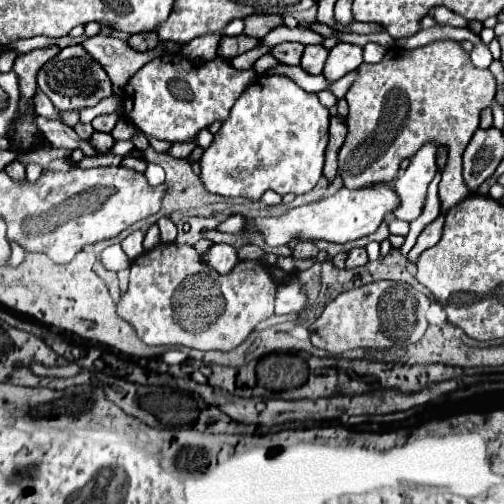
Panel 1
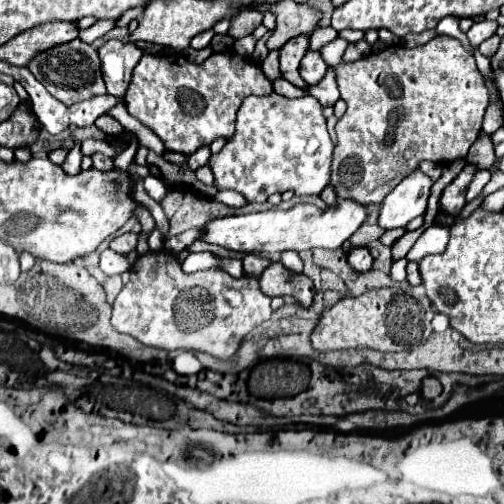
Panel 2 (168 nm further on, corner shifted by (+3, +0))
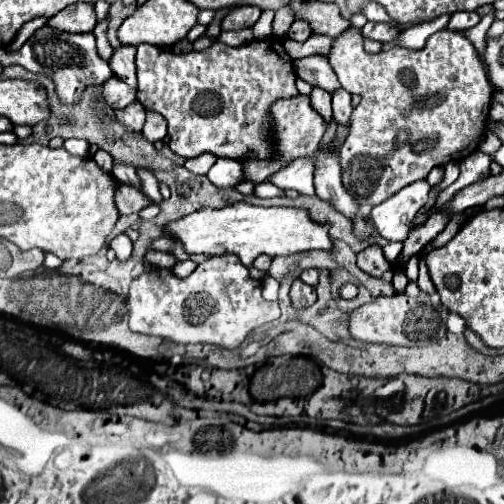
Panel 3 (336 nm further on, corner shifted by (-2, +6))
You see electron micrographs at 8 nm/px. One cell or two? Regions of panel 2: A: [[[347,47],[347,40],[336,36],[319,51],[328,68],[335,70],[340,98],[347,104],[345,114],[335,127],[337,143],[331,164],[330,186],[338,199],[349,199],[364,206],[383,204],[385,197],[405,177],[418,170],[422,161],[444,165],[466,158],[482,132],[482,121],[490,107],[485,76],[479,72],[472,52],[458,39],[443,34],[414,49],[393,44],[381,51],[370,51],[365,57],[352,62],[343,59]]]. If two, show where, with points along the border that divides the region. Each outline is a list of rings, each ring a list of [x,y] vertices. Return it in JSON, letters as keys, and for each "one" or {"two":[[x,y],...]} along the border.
{"A":"one"}

